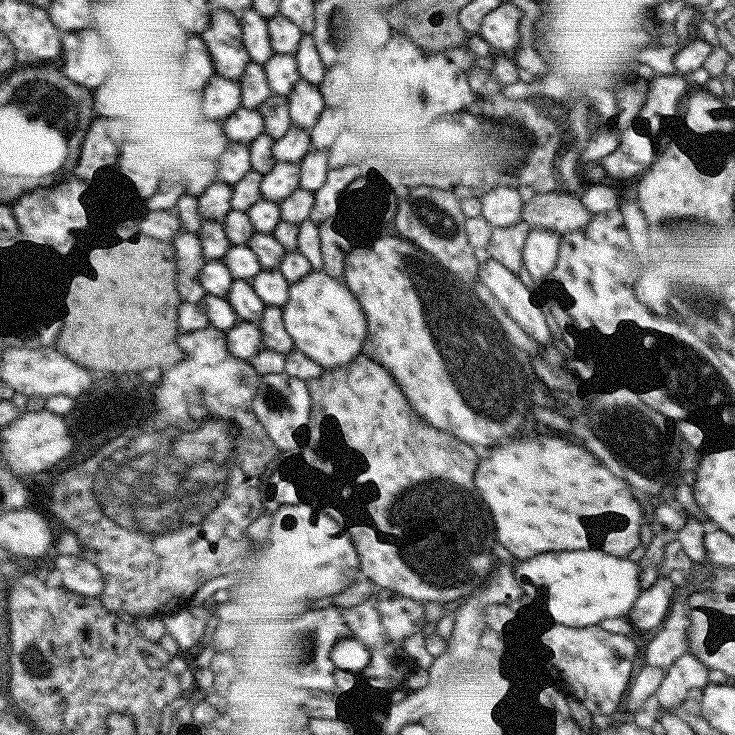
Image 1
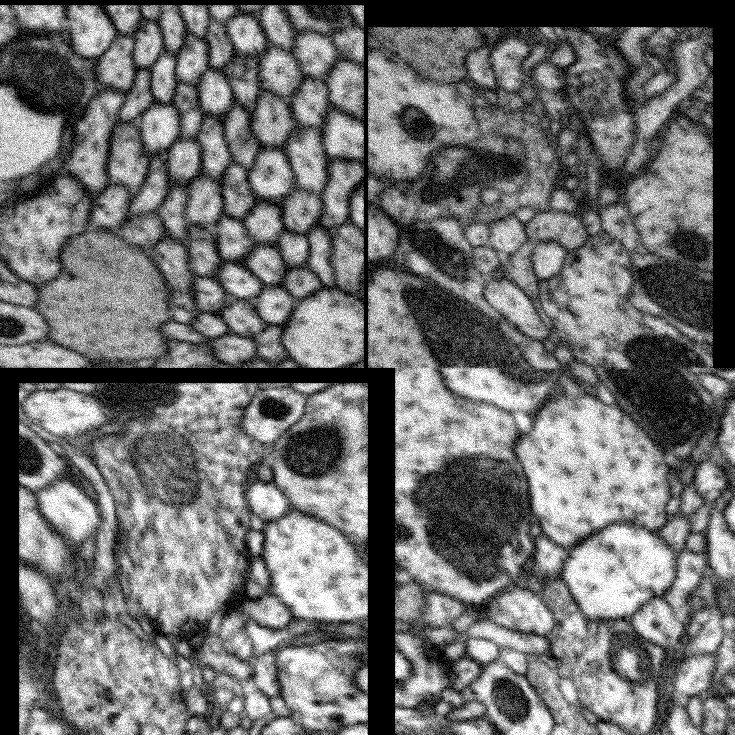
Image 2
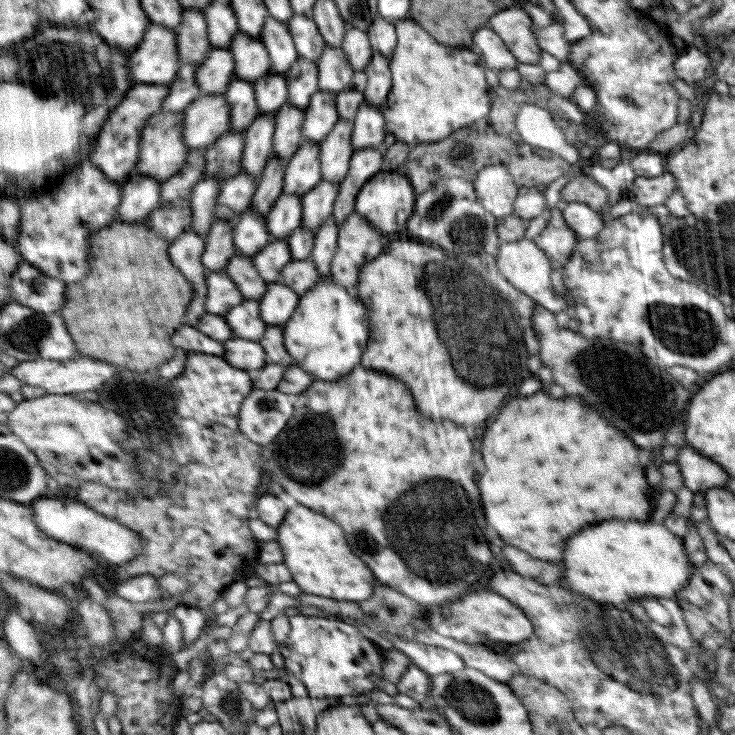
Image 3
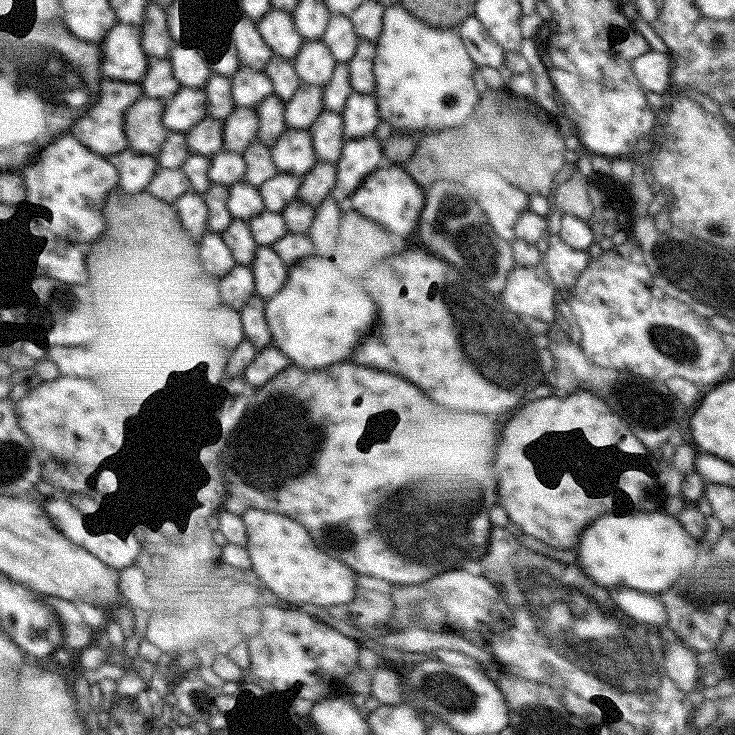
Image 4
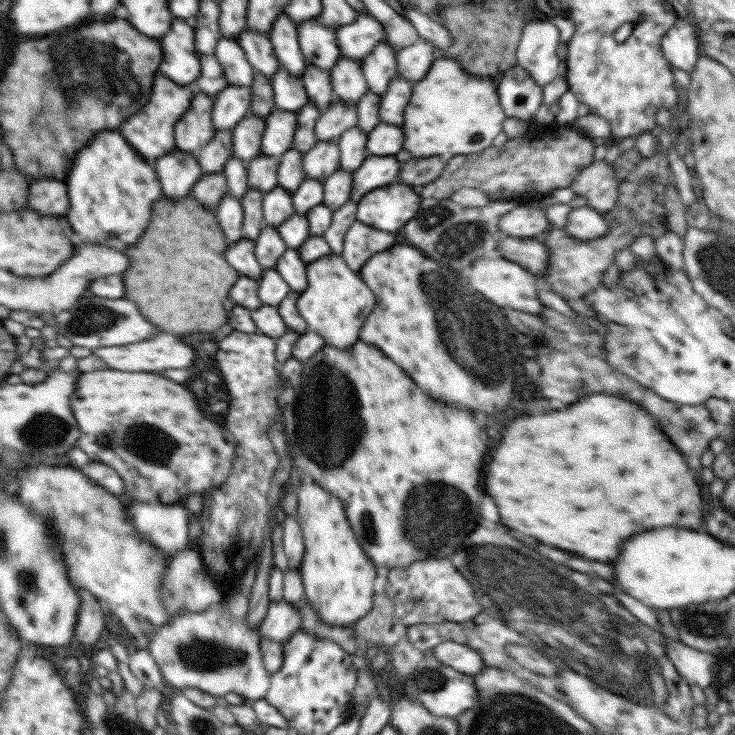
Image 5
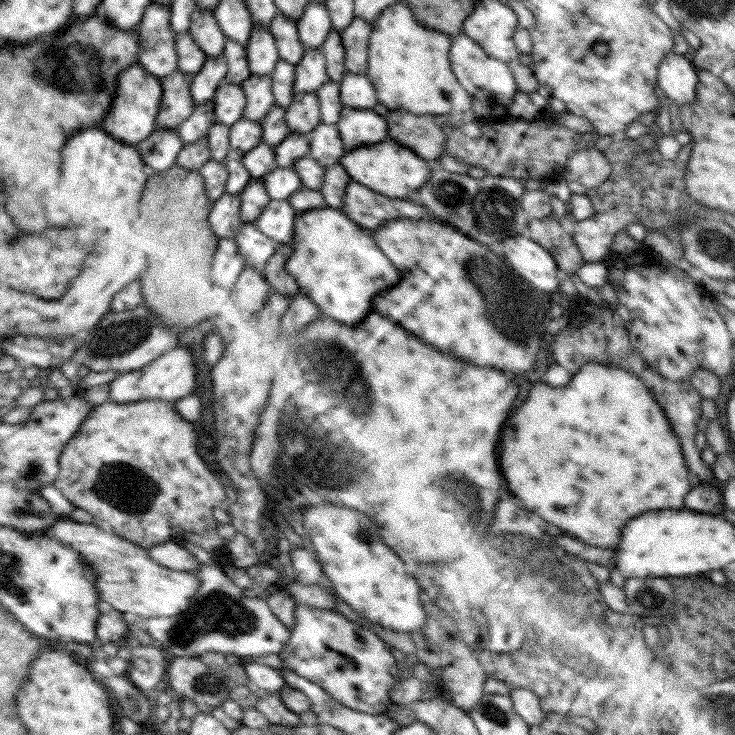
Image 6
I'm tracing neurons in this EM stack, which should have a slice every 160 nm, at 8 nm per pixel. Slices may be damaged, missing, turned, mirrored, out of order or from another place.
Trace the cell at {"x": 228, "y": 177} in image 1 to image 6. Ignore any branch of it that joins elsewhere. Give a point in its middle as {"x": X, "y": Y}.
{"x": 260, "y": 88}

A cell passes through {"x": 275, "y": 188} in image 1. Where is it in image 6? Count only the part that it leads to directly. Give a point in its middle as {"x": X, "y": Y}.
{"x": 305, "y": 112}

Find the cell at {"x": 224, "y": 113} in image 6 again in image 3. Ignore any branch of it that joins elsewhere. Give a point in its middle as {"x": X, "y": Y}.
{"x": 225, "y": 159}

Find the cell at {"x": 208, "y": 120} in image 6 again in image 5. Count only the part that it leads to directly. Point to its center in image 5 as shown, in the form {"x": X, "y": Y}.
{"x": 216, "y": 156}

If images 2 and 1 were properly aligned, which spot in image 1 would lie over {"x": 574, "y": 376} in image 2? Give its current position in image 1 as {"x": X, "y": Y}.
{"x": 543, "y": 411}

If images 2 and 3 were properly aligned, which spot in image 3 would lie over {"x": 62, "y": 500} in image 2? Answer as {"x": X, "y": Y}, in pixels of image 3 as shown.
{"x": 34, "y": 511}

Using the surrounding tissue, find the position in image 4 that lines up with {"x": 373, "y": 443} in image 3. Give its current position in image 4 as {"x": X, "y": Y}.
{"x": 348, "y": 444}

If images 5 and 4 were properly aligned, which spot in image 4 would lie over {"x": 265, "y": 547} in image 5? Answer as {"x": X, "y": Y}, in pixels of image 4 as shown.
{"x": 220, "y": 550}

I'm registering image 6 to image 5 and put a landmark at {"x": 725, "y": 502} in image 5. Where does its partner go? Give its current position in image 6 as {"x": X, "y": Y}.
{"x": 707, "y": 489}

